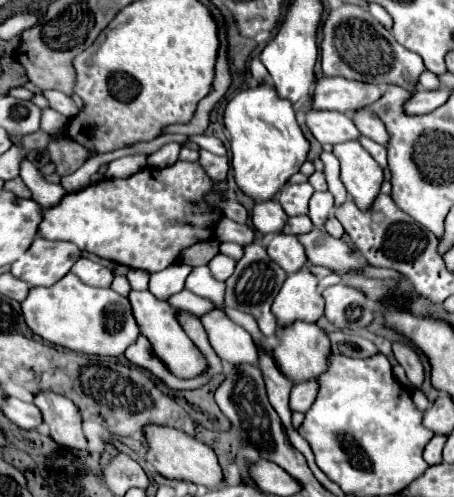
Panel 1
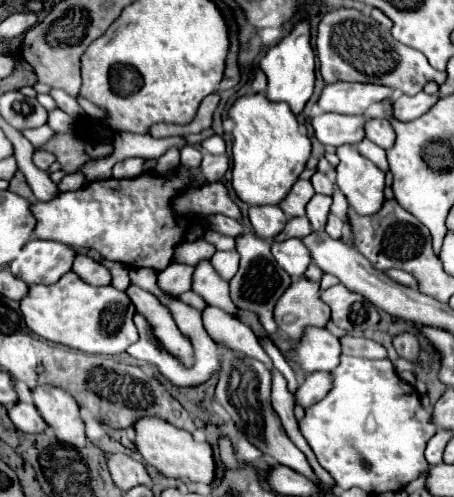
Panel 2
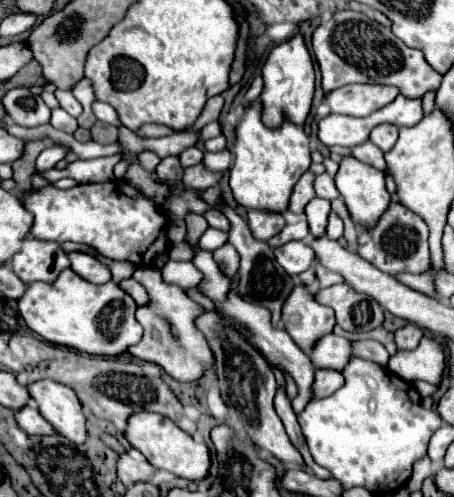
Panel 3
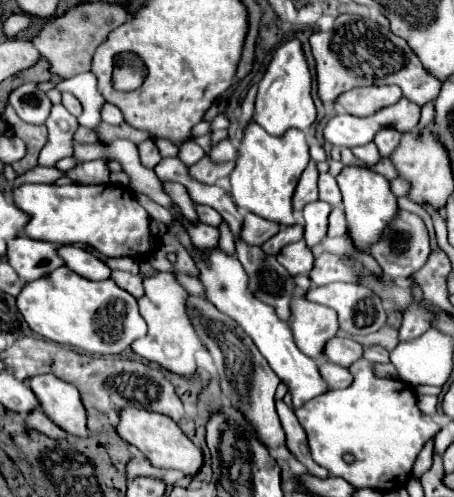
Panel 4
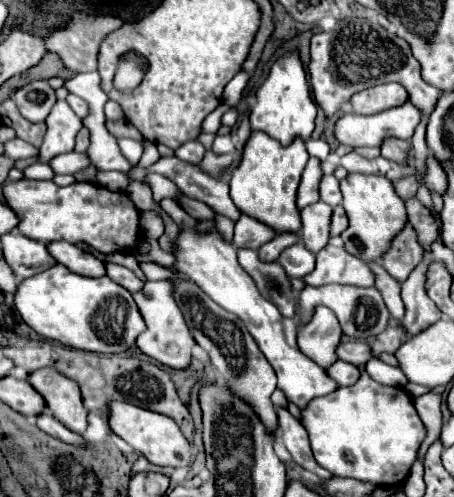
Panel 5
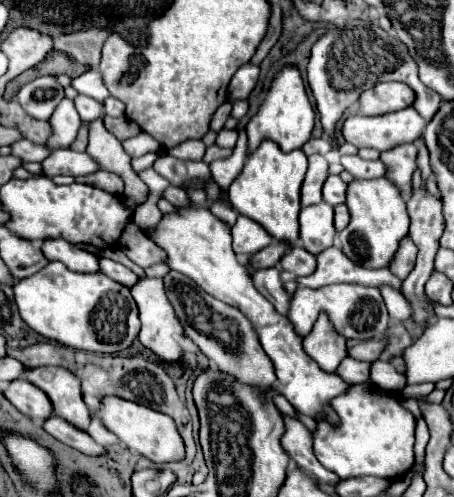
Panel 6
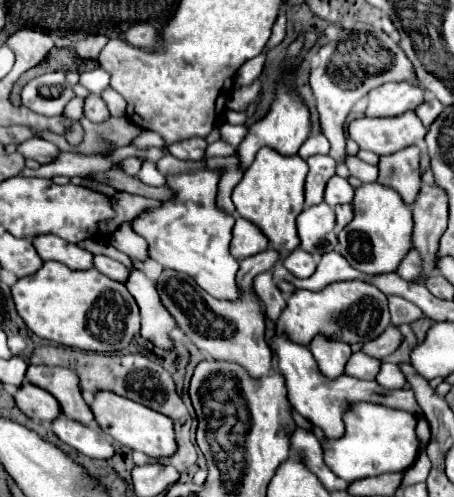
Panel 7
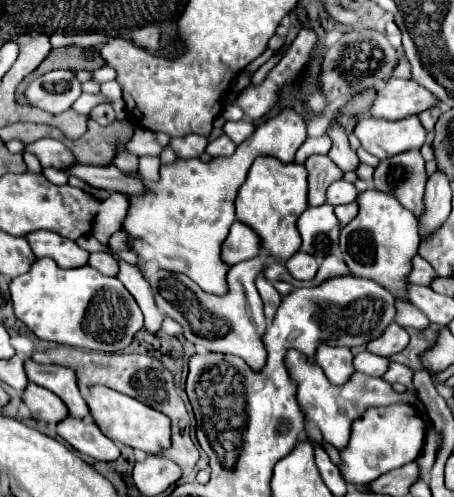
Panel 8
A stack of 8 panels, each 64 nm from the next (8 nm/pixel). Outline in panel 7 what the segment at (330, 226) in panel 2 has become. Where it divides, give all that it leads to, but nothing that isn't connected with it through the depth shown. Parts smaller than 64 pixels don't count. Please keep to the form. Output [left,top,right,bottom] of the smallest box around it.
[334,204,354,230]

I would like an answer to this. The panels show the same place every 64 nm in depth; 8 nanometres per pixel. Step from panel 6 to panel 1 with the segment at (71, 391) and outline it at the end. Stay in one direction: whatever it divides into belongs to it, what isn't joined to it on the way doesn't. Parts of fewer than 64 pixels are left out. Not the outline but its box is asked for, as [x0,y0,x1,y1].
[34,392,86,450]

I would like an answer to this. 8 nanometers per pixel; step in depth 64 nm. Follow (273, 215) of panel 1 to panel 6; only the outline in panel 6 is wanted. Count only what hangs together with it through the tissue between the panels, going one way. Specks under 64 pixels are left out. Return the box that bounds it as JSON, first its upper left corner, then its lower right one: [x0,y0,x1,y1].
[232,216,274,254]

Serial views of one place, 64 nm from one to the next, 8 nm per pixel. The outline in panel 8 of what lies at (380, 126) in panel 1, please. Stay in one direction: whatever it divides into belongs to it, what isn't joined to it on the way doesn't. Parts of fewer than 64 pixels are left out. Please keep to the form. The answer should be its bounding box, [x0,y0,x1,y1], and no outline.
[372,150,428,218]

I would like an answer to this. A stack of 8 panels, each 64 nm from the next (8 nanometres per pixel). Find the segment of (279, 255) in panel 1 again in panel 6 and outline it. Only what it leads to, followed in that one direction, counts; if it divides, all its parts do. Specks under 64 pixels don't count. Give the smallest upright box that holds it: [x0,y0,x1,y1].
[280,246,316,276]

